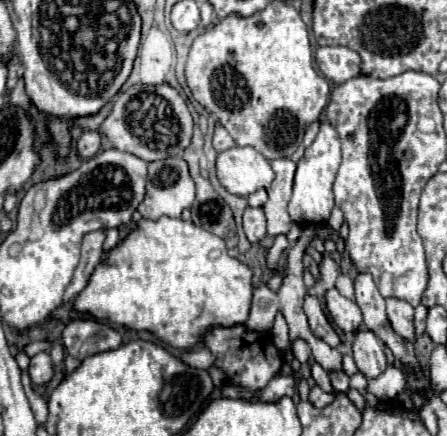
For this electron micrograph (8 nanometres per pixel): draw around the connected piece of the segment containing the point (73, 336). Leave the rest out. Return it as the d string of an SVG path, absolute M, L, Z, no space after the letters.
M74 320L62 332L66 352L78 360L92 354L114 350L122 344L122 338L110 326L96 320Z

